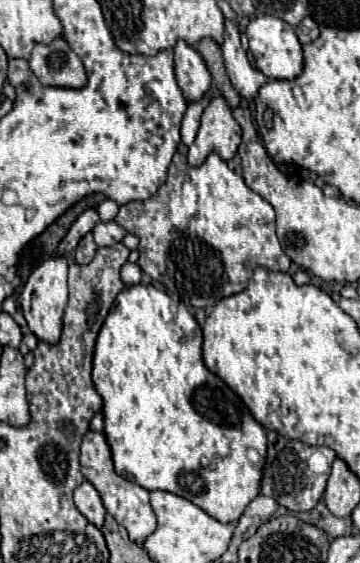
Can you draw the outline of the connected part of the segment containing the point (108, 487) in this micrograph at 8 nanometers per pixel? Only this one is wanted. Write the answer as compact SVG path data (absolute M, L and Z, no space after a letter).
M95 431L85 433L83 443L81 443L81 473L99 491L107 513L111 513L127 529L131 541L141 545L143 539L149 533L153 533L153 529L157 527L155 513L149 505L149 491L143 489L143 487L133 485L131 481L127 481L127 479L123 479L115 473L113 459L111 459L111 449L109 449L109 443L107 443L103 433L95 433Z

